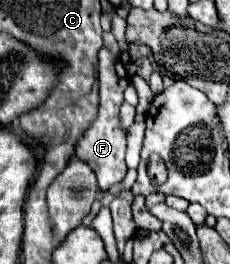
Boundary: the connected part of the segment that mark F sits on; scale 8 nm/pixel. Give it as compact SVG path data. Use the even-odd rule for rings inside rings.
M105 47L99 51L99 111L95 121L85 129L85 133L77 139L75 143L75 153L95 171L99 189L107 191L111 185L121 183L127 173L125 165L125 151L127 151L127 141L125 141L125 131L119 127L119 107L123 103L123 89L129 85L127 71L119 57L111 55Z

